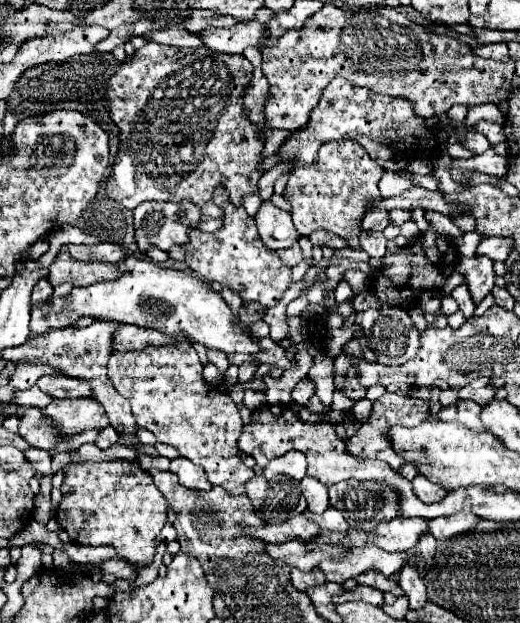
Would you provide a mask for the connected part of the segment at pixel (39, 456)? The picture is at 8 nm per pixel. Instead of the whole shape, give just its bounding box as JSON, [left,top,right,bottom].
[25,448,52,476]

